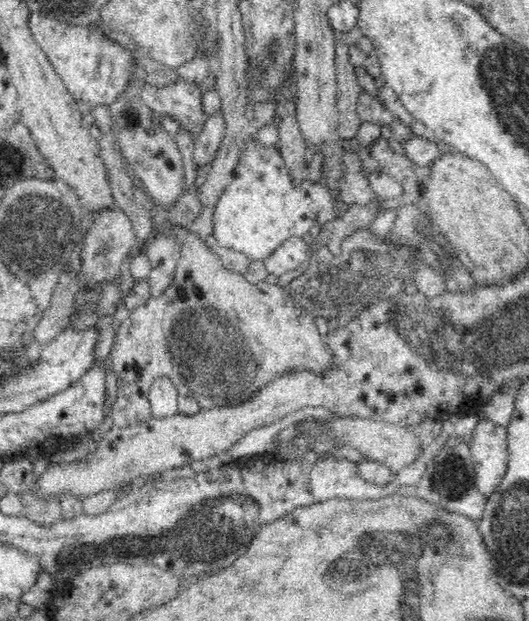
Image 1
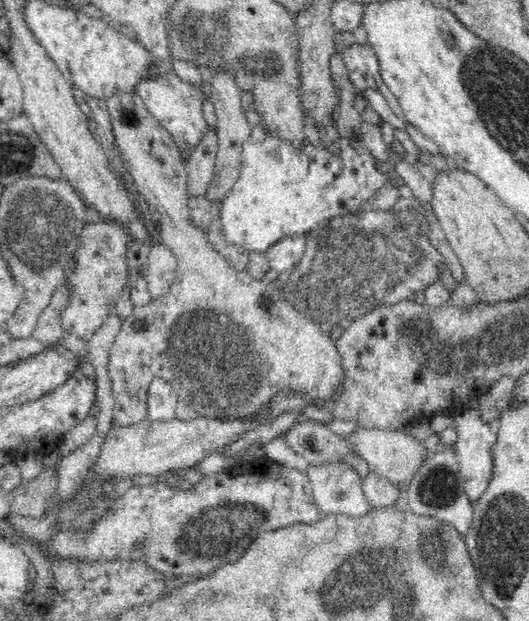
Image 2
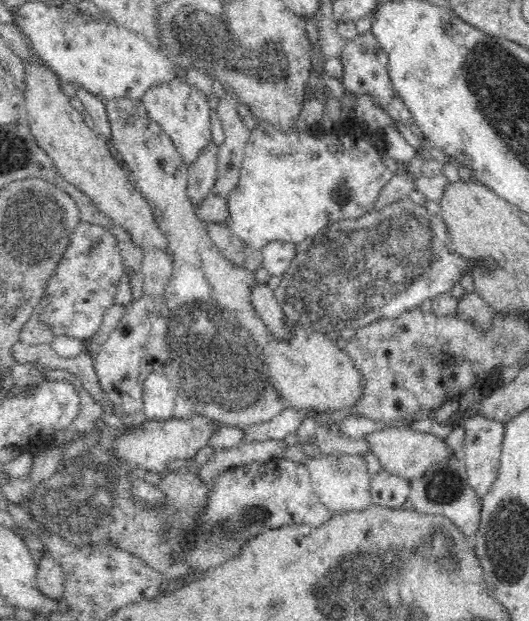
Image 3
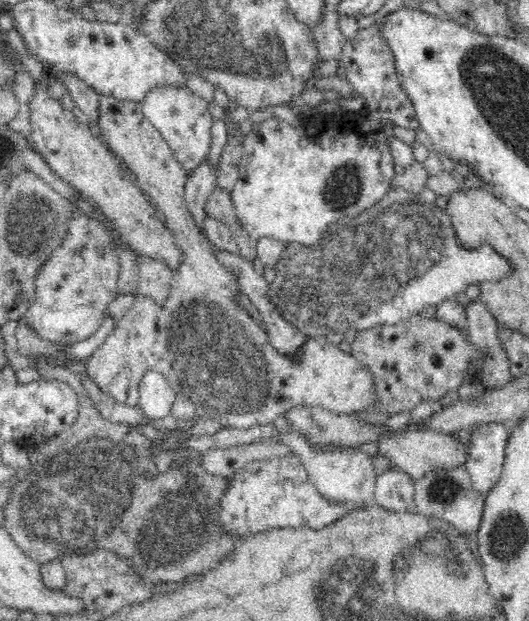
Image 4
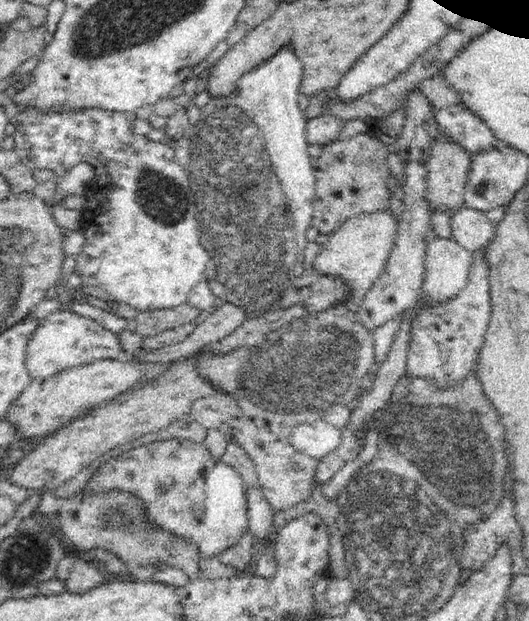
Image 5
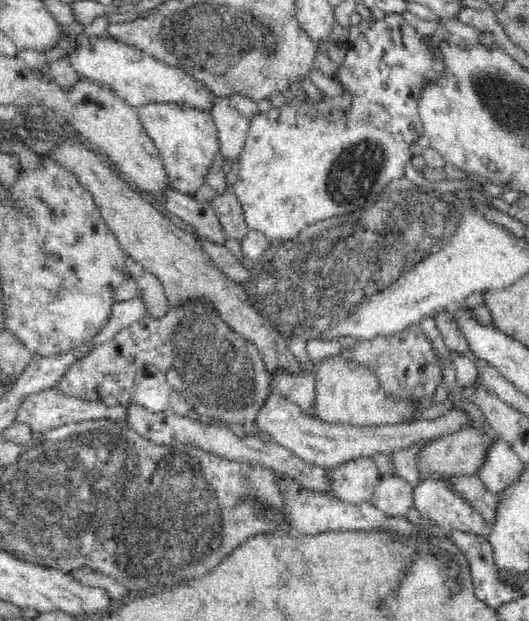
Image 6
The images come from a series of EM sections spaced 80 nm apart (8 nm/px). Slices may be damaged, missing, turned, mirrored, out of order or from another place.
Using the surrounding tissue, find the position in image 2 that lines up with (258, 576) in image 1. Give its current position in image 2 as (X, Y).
(258, 586)

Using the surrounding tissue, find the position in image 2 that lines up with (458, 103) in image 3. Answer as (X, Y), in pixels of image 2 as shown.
(453, 107)

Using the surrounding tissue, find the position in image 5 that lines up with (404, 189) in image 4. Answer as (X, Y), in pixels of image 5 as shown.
(183, 144)

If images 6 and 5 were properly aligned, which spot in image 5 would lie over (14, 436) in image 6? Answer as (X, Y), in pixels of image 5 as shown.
(320, 582)

